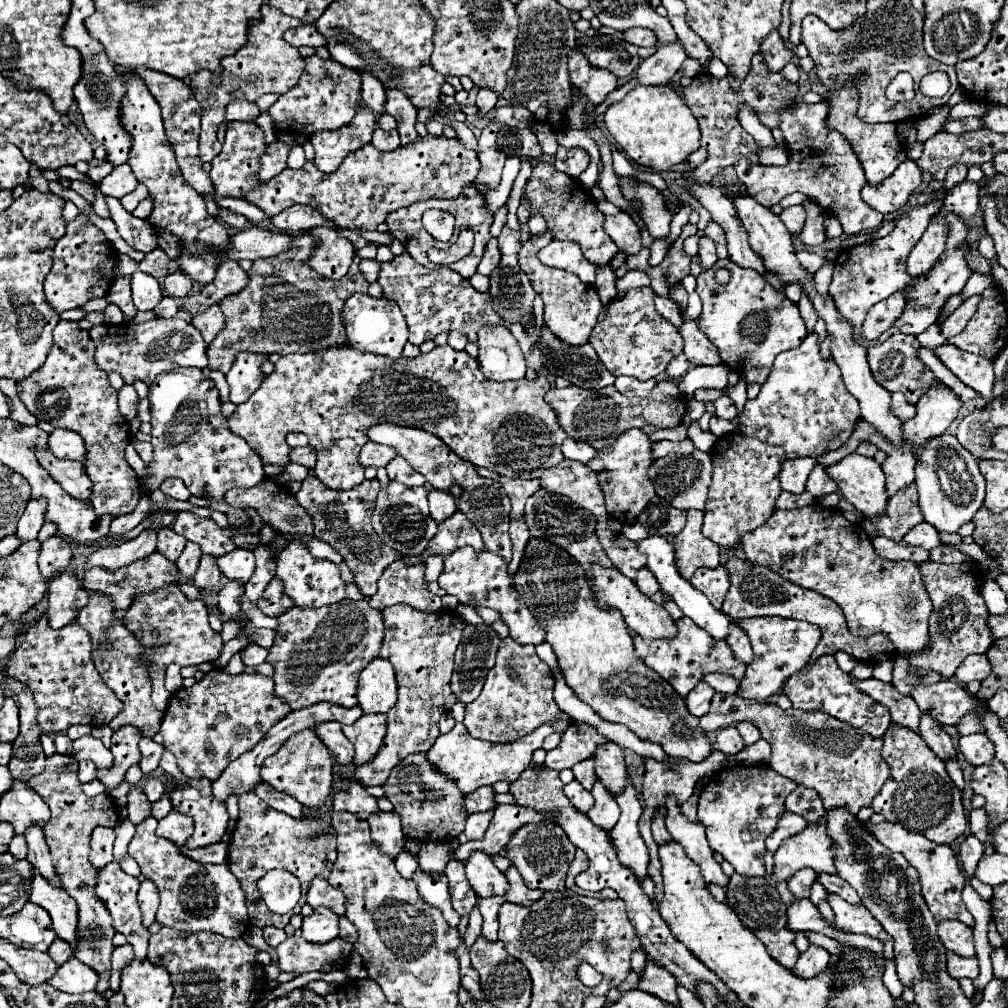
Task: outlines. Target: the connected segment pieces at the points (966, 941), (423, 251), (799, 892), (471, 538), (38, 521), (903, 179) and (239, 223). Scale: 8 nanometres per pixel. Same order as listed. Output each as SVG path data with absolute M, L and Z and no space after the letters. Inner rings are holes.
M941 921L937 925L937 933L939 933L939 939L941 943L957 953L957 955L963 955L963 957L973 957L975 955L975 949L973 949L973 931L959 923L959 921Z
M441 199L417 201L409 207L401 207L389 213L385 223L389 233L407 247L409 255L413 255L417 263L431 267L431 261L427 259L427 251L431 249L431 235L421 225L421 215L427 209L445 209L445 205Z
M801 869L799 873L795 873L791 877L791 881L787 881L787 887L797 899L805 899L805 897L809 897L809 889L811 889L811 883L815 881L815 877L817 877L817 873L813 869Z
M453 513L451 519L443 521L443 525L439 525L435 537L429 541L427 549L419 555L411 555L411 557L401 557L407 565L417 565L423 563L429 555L451 555L455 549L461 549L465 545L471 545L473 549L485 551L485 543L481 539L481 533L475 529L475 525L471 525L471 521L463 515L463 513Z
M29 501L29 505L25 507L25 513L21 515L19 525L17 525L17 533L15 533L21 543L37 539L37 533L41 529L41 525L45 523L43 509L45 509L43 501Z
M905 159L889 177L885 177L881 183L871 185L865 183L861 189L861 197L867 205L879 209L881 213L893 213L901 209L909 195L921 185L921 169L915 161Z
M219 207L217 217L219 217L225 225L235 227L235 229L247 229L247 227L251 225L245 215L237 215L237 213L233 213L233 211L229 211L229 209L223 209L223 207Z

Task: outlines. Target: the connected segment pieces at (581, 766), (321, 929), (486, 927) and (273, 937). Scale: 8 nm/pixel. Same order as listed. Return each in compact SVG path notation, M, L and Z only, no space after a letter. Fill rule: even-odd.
M585 759L581 763L577 763L573 767L573 773L575 773L575 779L587 789L591 791L593 783L595 783L595 761L593 759Z
M319 907L309 917L303 919L301 931L303 931L303 939L311 943L327 943L339 935L337 915L331 913L329 909Z
M493 895L479 899L479 911L483 915L483 935L493 941L497 939L497 911L505 903L505 895Z
M265 927L263 937L271 947L277 947L279 943L283 943L287 939L287 933L283 929L277 929L277 927Z

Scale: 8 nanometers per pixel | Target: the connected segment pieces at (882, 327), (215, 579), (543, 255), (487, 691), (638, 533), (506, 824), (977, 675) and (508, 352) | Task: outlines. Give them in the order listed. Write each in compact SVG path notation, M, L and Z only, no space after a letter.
M907 285L905 289L889 295L887 299L879 301L877 305L873 305L869 311L867 311L867 317L863 321L863 327L861 327L861 337L871 341L871 339L877 339L881 333L885 333L895 317L899 317L907 305L907 299L905 299L905 293L907 289L911 289L911 285Z
M201 555L201 565L193 577L193 585L199 589L199 591L205 591L205 589L213 589L217 583L221 581L221 573L215 565L215 557L211 555Z
M553 239L547 247L543 247L537 253L537 257L543 265L559 267L559 269L575 273L587 285L591 285L595 281L595 265L591 265L583 257L583 253L581 253L579 245L575 245L575 241L555 241Z
M505 637L497 651L495 667L487 673L481 695L473 703L465 705L463 723L473 737L491 743L511 743L529 735L543 723L559 725L555 731L565 731L571 725L571 719L555 705L553 685L553 673L535 655L535 645L519 645L511 637Z
M631 523L631 525L623 525L621 533L631 541L637 541L639 537L647 537L647 531L643 531L643 525L639 523Z
M497 805L495 815L491 819L491 825L481 841L467 841L455 849L455 857L459 861L467 861L469 853L473 851L483 851L483 853L499 853L513 833L527 825L527 823L541 823L541 821L557 821L557 811L555 813L541 813L529 807L521 805Z
M971 655L959 665L959 669L955 671L955 679L959 683L969 683L973 679L983 681L989 673L991 673L989 659L985 655Z
M485 325L479 329L479 369L493 381L519 381L525 377L525 359L517 339L505 325Z

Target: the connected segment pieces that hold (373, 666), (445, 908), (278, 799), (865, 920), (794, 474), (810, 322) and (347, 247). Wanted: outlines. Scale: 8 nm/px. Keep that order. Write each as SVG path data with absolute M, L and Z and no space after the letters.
M375 657L359 673L357 701L363 713L387 713L397 701L397 683L391 661Z
M421 869L413 875L413 881L419 887L419 895L433 907L441 909L445 921L451 927L457 927L459 923L459 913L455 913L455 909L451 907L451 899L449 899L449 887L447 887L447 877L441 875L429 875L423 873Z
M259 781L255 787L253 787L253 793L259 795L269 807L277 809L277 811L283 811L291 817L303 817L303 811L301 811L301 803L295 801L293 797L289 797L287 793L281 793L277 789L273 789L271 785L267 785L265 781Z
M833 893L827 897L827 901L829 901L829 905L835 913L835 929L875 937L883 943L885 959L895 957L891 935L885 933L885 929L879 925L879 921L875 921L875 917L871 913L867 913L867 909L863 905L851 905L851 903L843 901L839 895L833 895Z
M811 457L783 461L781 473L779 473L781 489L789 491L789 493L803 493L805 491L805 481L807 481L807 477L809 477L809 473L815 465L817 465L817 461L811 459Z
M805 291L801 293L799 311L801 311L801 317L803 317L805 325L807 325L807 331L811 333L811 331L813 331L813 327L815 327L815 323L817 323L817 319L819 319L819 315L817 315L817 309L811 305L811 299L805 295Z
M315 227L309 233L319 239L319 247L311 255L311 267L327 279L343 277L355 253L351 241L339 237L337 231L329 227Z

